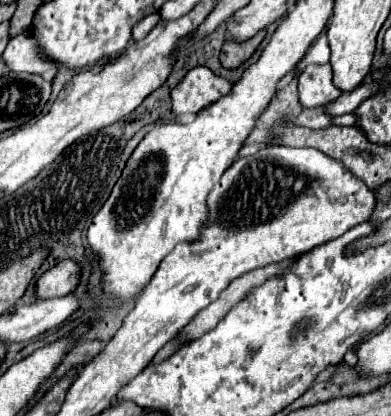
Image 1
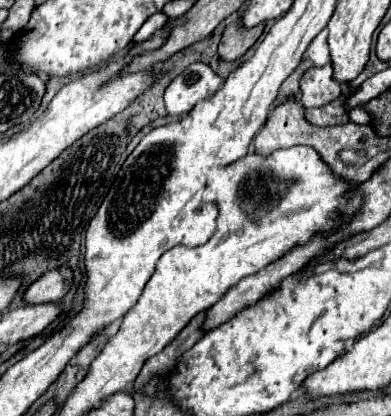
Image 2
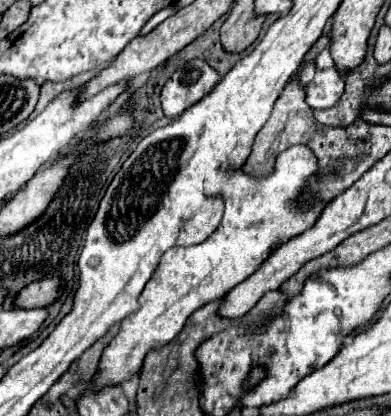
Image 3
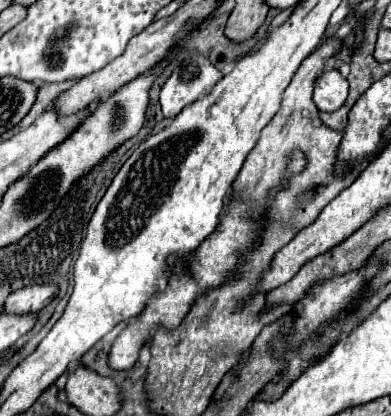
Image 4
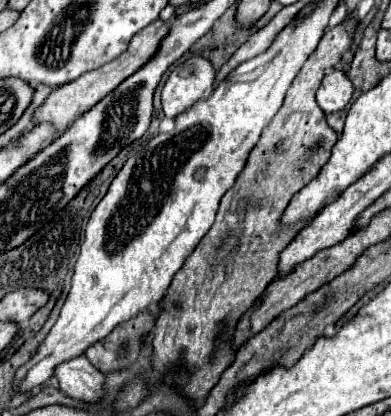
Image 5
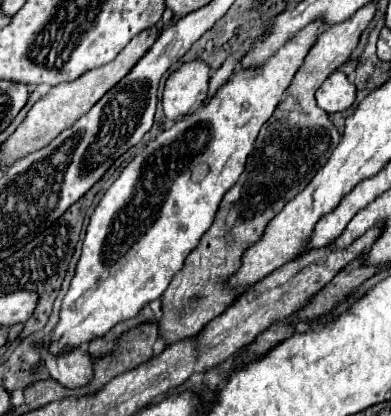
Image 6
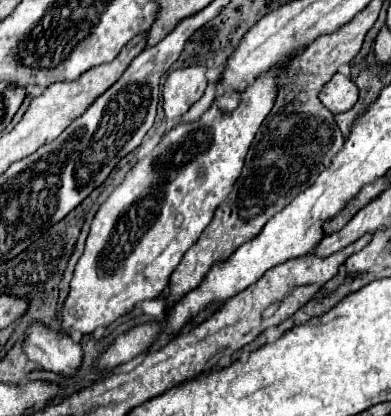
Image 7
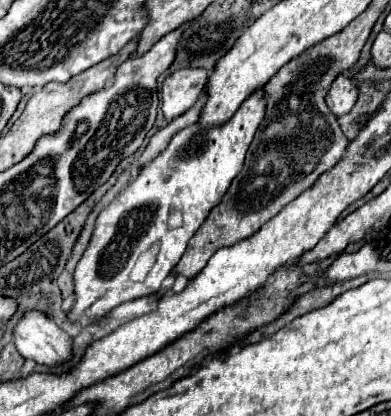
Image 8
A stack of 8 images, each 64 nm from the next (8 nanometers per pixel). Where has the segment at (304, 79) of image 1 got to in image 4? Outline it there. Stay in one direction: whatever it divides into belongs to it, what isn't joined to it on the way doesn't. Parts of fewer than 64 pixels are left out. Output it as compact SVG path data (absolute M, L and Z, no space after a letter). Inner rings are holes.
M336 68L326 70L322 72L322 76L316 78L312 100L318 106L318 110L334 112L344 104L346 96L348 96L348 80L342 78L342 74Z

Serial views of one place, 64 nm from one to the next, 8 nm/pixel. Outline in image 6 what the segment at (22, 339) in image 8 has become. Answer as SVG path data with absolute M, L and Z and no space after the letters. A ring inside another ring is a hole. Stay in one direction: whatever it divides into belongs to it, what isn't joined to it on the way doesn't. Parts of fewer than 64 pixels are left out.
M42 344L38 350L50 376L58 380L64 388L84 388L92 382L94 370L86 348L76 348L76 352L72 350L72 352L66 352L64 356L48 354L46 344Z

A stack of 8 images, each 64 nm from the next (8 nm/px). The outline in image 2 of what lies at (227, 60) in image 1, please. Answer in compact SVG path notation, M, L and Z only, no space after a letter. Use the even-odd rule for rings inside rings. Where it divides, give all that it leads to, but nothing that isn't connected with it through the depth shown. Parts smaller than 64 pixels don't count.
M238 18L232 26L226 26L226 30L224 30L222 42L218 46L220 58L228 60L228 62L242 58L252 48L252 44L262 36L262 32L264 32L264 26L256 26L250 30L240 28L240 18Z

